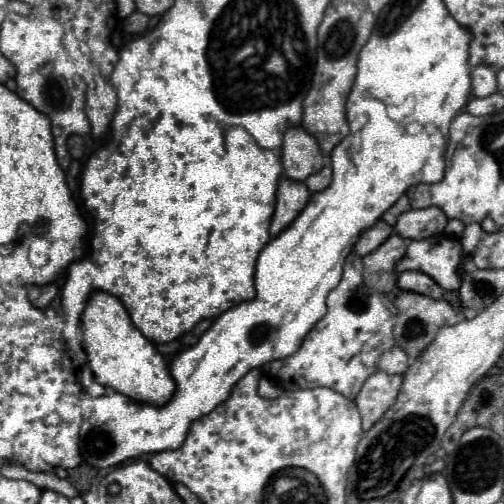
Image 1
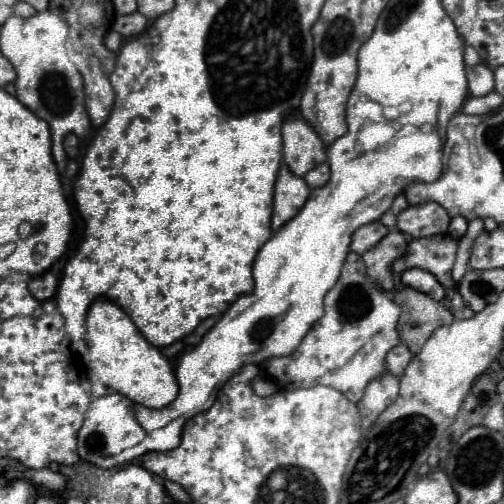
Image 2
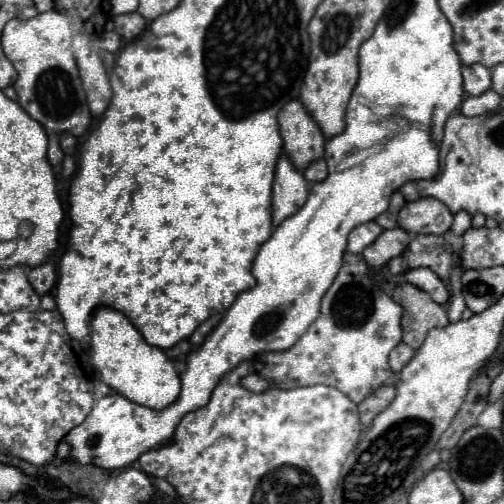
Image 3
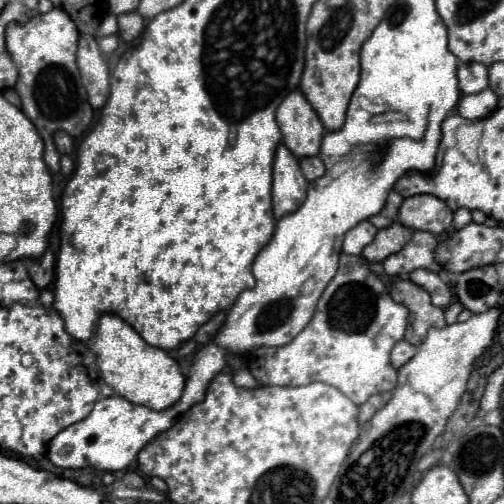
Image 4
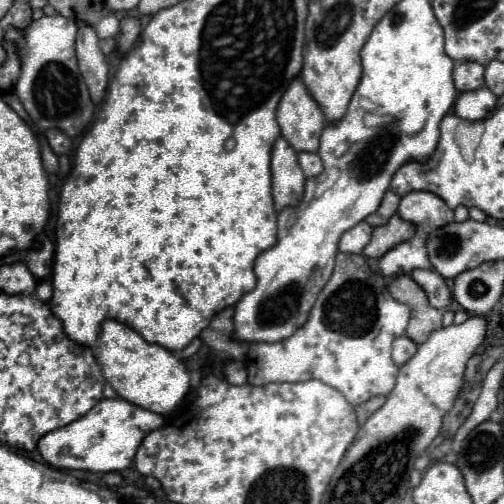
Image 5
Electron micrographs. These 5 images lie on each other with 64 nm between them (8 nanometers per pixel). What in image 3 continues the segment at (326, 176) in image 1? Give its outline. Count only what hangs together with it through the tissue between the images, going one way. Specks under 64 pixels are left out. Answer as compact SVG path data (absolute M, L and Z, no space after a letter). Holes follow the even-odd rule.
M318 160L314 164L310 164L306 170L304 170L304 178L308 182L322 182L324 178L328 176L328 166L324 160Z

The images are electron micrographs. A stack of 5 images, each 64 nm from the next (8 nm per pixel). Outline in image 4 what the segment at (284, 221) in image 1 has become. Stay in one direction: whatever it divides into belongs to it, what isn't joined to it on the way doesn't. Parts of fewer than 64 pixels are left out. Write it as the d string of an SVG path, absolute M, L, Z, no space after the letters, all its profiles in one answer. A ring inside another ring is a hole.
M280 144L274 160L274 184L272 184L272 206L274 218L280 220L288 212L296 212L304 202L308 180L304 178L298 160L292 152Z

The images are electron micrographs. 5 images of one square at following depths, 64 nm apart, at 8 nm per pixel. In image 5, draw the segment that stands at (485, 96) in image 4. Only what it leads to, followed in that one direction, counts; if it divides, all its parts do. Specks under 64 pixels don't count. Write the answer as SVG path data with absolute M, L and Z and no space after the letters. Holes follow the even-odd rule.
M478 88L472 92L462 92L456 98L454 112L464 120L482 120L496 106L496 96L488 88Z

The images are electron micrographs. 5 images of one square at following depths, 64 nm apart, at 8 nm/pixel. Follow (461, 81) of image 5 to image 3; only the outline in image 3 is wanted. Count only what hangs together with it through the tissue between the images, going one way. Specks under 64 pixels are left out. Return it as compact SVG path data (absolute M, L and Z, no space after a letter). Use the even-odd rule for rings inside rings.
M472 64L472 66L464 66L462 68L464 74L464 90L470 96L478 96L484 94L490 86L492 86L492 76L490 70L482 64Z

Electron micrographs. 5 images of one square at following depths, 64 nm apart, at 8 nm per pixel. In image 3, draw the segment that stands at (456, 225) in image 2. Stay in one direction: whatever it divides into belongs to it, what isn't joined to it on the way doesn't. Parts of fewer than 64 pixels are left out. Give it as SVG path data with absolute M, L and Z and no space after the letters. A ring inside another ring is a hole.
M458 212L458 214L454 216L454 224L452 224L450 230L452 230L456 236L462 236L468 228L470 228L470 214L468 214L468 212Z

